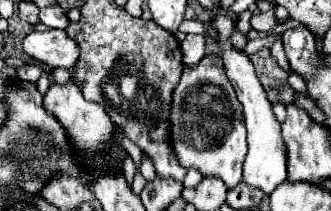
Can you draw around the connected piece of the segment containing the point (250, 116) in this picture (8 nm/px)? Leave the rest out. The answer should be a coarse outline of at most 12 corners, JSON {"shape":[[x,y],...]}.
{"shape":[[215,16],[219,48],[243,106],[249,152],[243,180],[271,194],[287,180],[281,124],[249,56]]}

